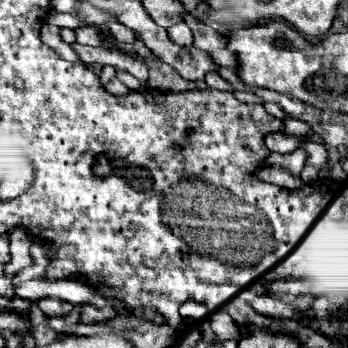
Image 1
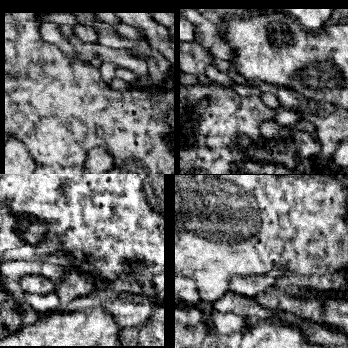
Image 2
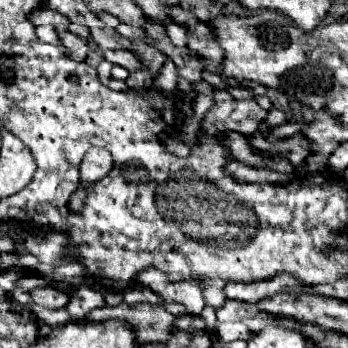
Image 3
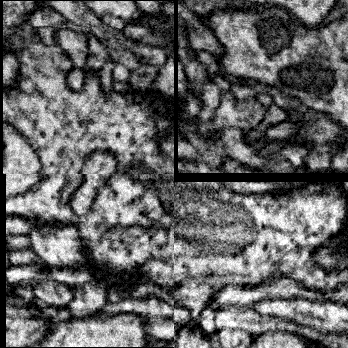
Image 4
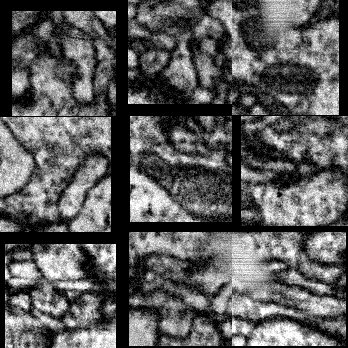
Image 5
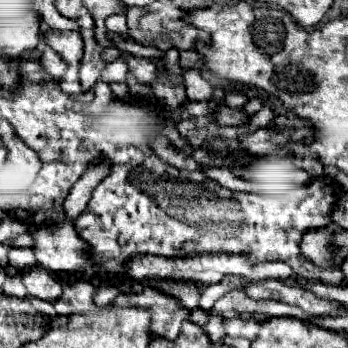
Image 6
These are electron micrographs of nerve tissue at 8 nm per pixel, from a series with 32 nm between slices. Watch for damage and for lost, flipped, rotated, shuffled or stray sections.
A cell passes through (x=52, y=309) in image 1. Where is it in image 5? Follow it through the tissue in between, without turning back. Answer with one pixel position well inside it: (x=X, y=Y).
(x=49, y=301)

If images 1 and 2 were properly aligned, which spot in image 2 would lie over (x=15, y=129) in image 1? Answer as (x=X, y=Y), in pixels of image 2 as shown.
(x=14, y=125)

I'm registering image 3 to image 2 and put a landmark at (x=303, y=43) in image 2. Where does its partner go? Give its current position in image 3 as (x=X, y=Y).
(x=298, y=45)

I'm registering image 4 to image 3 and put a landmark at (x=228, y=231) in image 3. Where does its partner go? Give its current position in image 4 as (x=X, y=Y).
(x=228, y=239)

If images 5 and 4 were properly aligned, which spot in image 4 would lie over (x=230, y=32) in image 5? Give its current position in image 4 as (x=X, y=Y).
(x=223, y=42)

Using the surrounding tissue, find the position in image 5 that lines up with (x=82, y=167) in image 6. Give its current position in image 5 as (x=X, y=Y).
(x=77, y=167)

